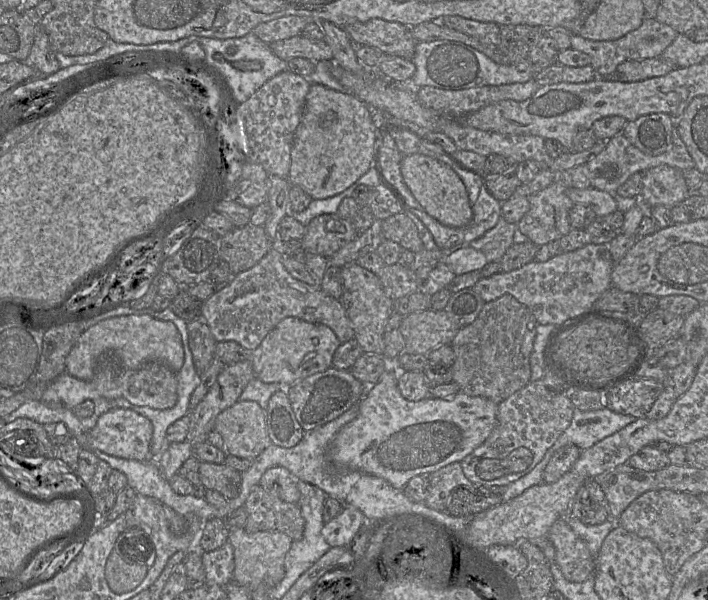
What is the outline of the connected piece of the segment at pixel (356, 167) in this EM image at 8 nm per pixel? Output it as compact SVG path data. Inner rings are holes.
M312 83L291 148L291 185L301 187L313 199L329 198L346 190L374 164L375 152L379 151L384 135L379 131L378 124L373 109L354 95Z

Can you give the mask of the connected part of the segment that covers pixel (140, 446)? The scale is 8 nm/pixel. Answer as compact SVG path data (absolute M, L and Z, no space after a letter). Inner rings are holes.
M116 408L98 418L94 428L87 433L87 447L117 458L152 461L150 460L151 439L152 424L146 417L129 409Z

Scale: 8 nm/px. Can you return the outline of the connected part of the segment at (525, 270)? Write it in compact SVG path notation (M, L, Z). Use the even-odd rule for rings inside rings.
M587 243L546 262L534 260L519 269L481 278L472 288L485 303L510 294L532 312L538 324L557 325L593 307L594 302L612 286L613 266L608 244Z

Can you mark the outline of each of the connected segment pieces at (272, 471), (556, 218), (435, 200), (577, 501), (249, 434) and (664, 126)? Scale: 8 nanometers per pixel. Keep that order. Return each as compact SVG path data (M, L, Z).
M272 467L262 475L259 485L281 500L297 504L301 496L297 487L299 480L284 467Z
M554 182L547 188L528 197L529 211L518 222L518 230L537 246L560 240L567 235L571 228L569 213L574 205L567 196L567 187L559 182Z
M410 154L402 157L401 174L411 194L431 217L454 228L465 227L471 223L473 211L468 192L451 167L423 154Z
M587 479L580 487L567 513L585 525L597 525L610 518L606 496L598 482Z
M239 400L222 411L213 430L221 435L226 455L254 460L271 444L267 413L255 401Z
M652 113L627 121L623 134L644 154L658 156L672 147L672 127L668 114Z

